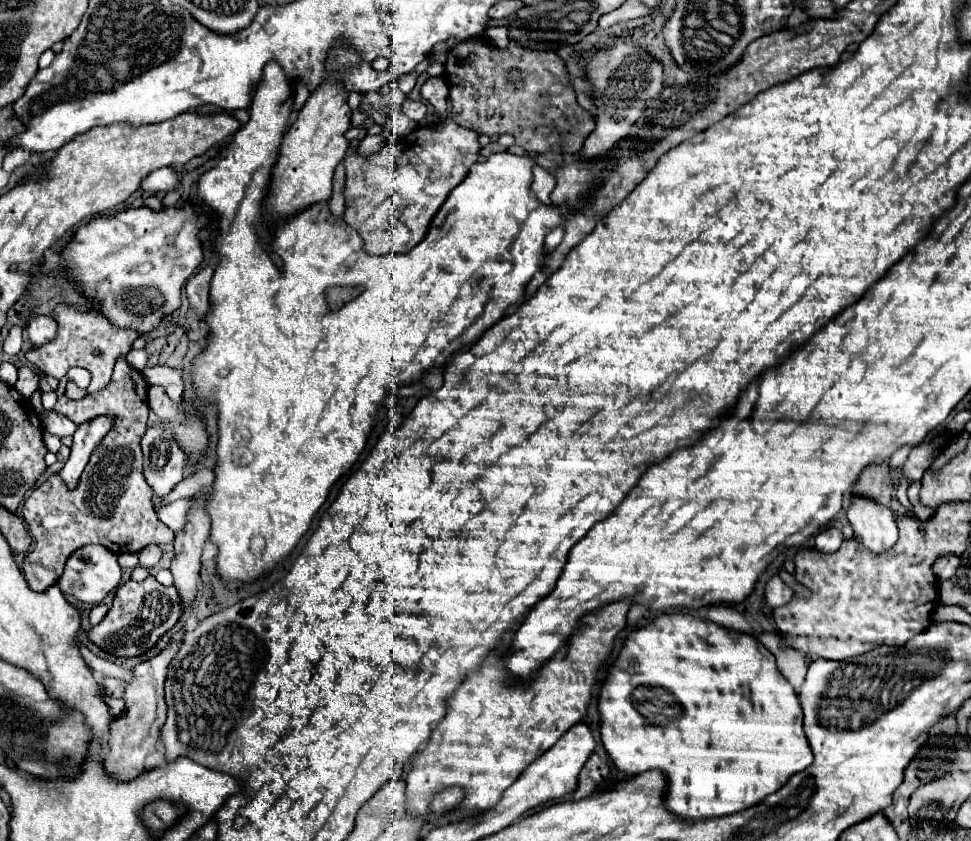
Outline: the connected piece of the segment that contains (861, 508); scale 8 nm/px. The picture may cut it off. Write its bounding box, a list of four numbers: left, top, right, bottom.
[848,497,896,555]

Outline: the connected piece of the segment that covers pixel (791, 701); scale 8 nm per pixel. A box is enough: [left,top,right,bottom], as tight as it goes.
[598,613,814,821]

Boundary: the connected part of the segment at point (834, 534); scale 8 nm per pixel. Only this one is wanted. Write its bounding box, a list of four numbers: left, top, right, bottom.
[816,529,842,553]

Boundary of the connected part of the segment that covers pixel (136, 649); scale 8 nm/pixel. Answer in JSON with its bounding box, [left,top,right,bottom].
[90,577,182,657]

